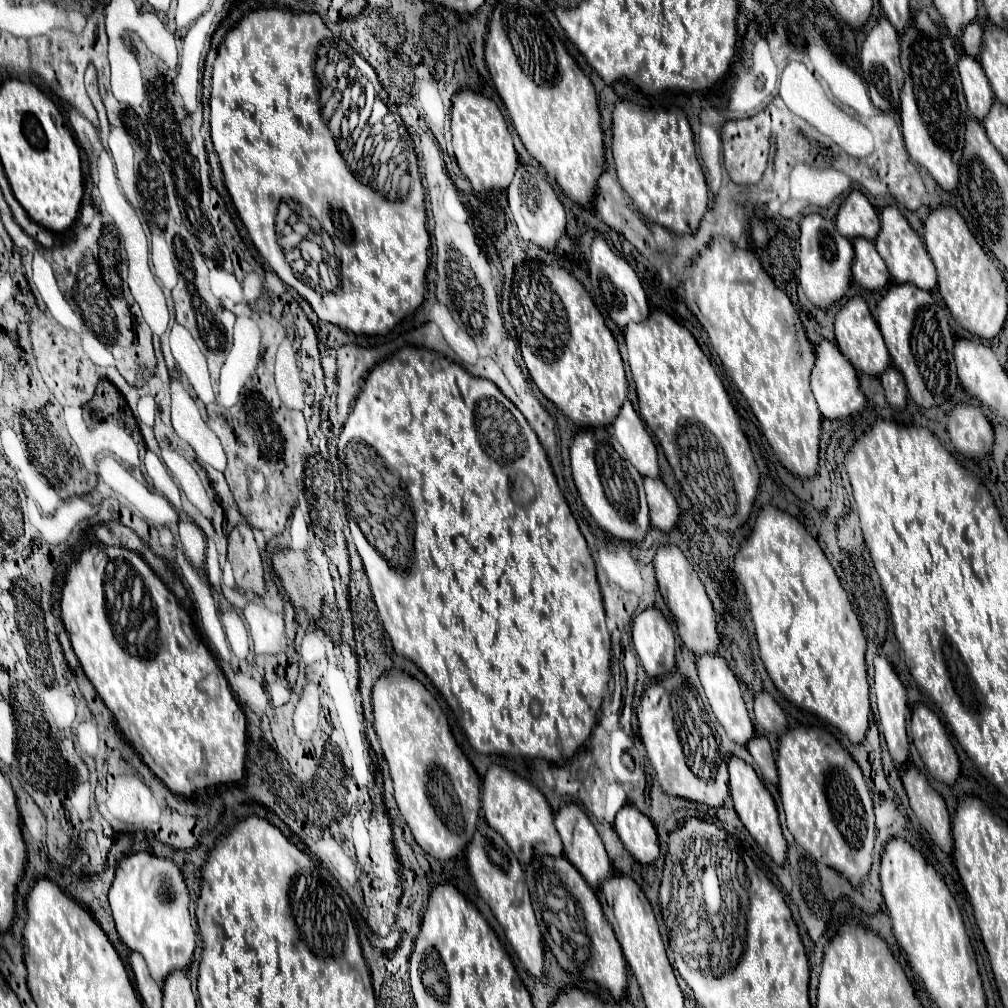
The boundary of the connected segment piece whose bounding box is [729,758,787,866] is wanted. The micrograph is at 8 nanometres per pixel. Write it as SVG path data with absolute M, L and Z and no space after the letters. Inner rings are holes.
M739 758L729 760L729 778L731 778L731 796L733 796L735 812L739 814L743 826L753 836L753 840L763 848L763 852L767 856L771 856L775 864L783 866L783 862L787 858L787 844L785 844L785 838L783 838L783 832L779 826L777 808L775 808L775 802L773 802L769 790L763 786L763 782L755 774L755 770Z

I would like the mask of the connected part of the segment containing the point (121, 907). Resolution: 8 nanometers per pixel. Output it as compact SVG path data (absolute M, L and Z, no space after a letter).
M151 852L125 856L115 872L109 890L109 904L119 938L129 950L139 952L157 984L163 984L173 970L187 970L197 946L189 916L189 890L179 866L169 858L157 858Z

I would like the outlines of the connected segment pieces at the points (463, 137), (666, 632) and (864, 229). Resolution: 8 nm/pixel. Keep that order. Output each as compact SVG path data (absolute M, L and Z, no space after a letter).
M461 90L453 96L451 106L453 152L461 172L469 178L473 190L505 190L519 164L509 128L497 104L473 90Z
M647 608L635 616L633 648L651 678L661 678L675 668L675 634L657 608Z
M853 190L841 204L837 214L837 230L841 236L851 240L875 240L879 234L879 216L859 190Z

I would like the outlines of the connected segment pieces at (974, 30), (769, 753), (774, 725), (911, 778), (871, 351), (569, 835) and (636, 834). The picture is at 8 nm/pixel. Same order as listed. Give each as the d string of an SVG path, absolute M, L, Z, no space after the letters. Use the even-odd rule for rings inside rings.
M977 22L967 24L963 30L963 36L961 36L961 44L969 56L977 56L983 46L983 28Z
M753 736L753 740L749 740L749 744L747 744L747 750L751 752L755 764L759 766L761 778L763 778L765 782L777 784L777 766L775 766L773 750L771 750L767 738L763 738L763 736Z
M761 692L755 696L755 720L763 730L777 736L781 736L787 728L787 718L783 710L767 692Z
M909 768L903 774L903 786L909 796L909 804L919 820L919 824L927 830L931 840L947 854L953 852L953 836L951 836L951 818L945 806L945 800L929 786L925 774L917 768Z
M861 296L847 300L845 306L837 312L837 316L835 316L835 338L837 338L837 346L839 346L841 354L845 354L845 358L855 366L855 370L859 370L863 374L879 376L891 364L891 358L889 358L887 346L883 342L881 330L877 328L875 320L871 318L871 312L869 312L869 308Z
M567 804L563 806L557 814L555 814L555 828L563 840L563 854L565 858L569 858L569 862L573 862L573 866L579 870L579 874L587 880L587 884L597 890L599 884L609 878L611 874L611 864L609 864L609 858L607 858L607 852L605 852L605 846L597 834L597 830L593 828L591 820L587 818L587 814L577 806L577 804Z
M625 804L613 822L623 846L641 864L653 864L659 856L659 838L653 822L633 804Z

